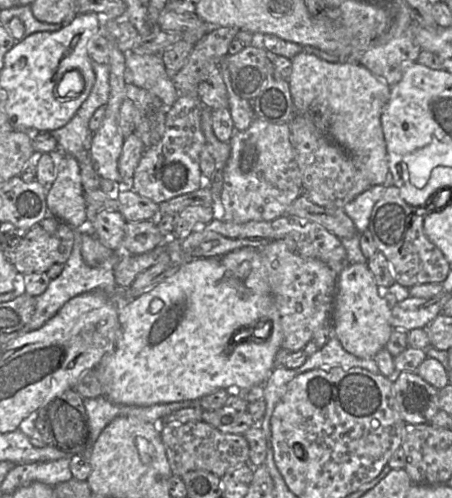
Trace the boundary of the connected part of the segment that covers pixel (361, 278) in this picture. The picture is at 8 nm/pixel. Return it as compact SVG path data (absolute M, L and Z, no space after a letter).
M350 263L337 278L332 333L350 354L361 359L374 359L385 348L394 330L391 325L391 306L388 291L377 285L367 264Z

